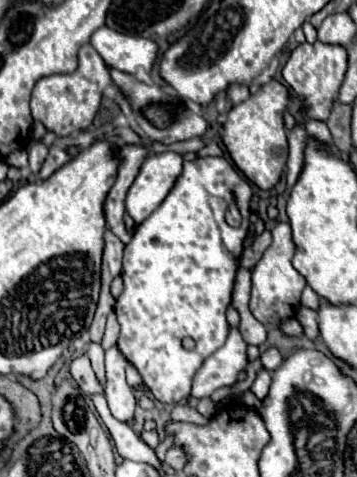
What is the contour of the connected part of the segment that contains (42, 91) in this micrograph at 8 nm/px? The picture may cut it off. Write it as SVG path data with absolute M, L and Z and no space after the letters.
M85 44L79 50L79 66L71 74L53 74L47 78L41 78L31 96L31 116L33 120L41 122L49 132L55 132L57 136L69 136L79 130L85 130L99 108L101 94L105 86L111 86L111 76L107 76L109 68L101 60L101 56L95 52L91 44Z

